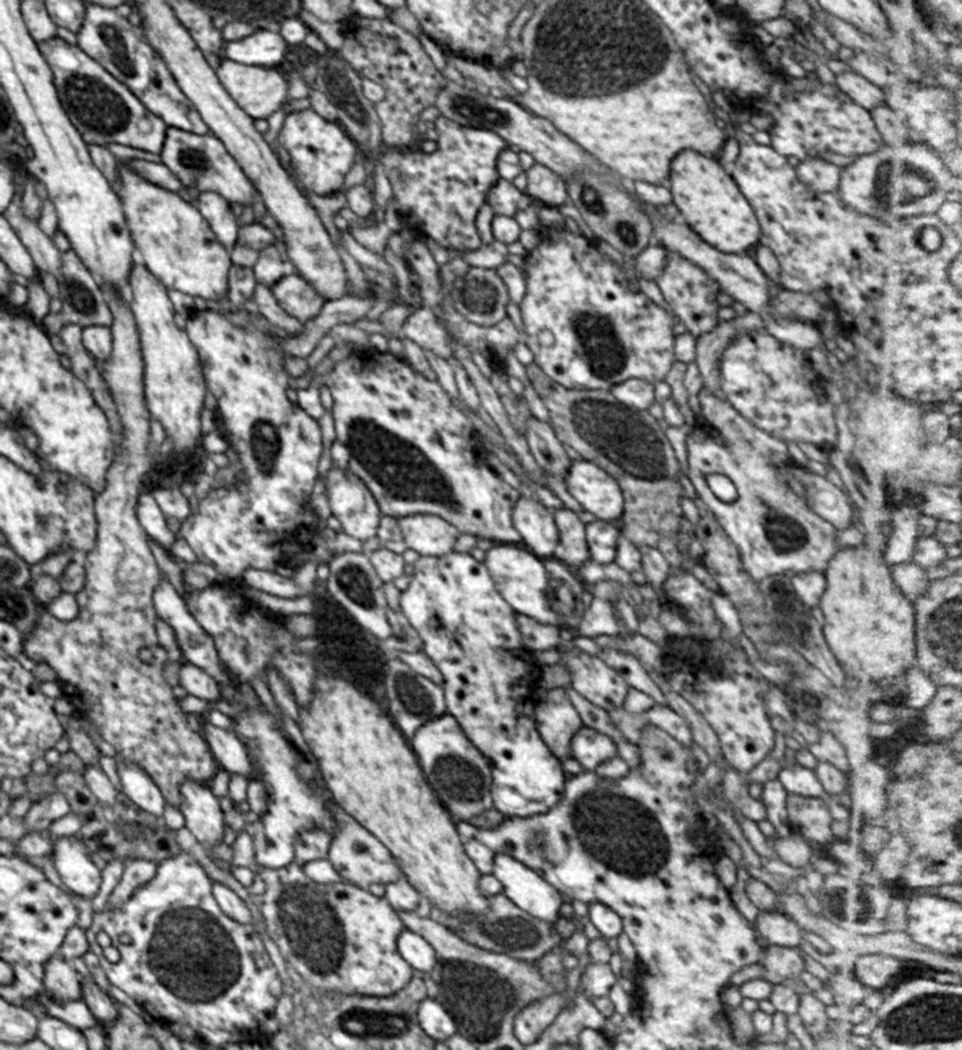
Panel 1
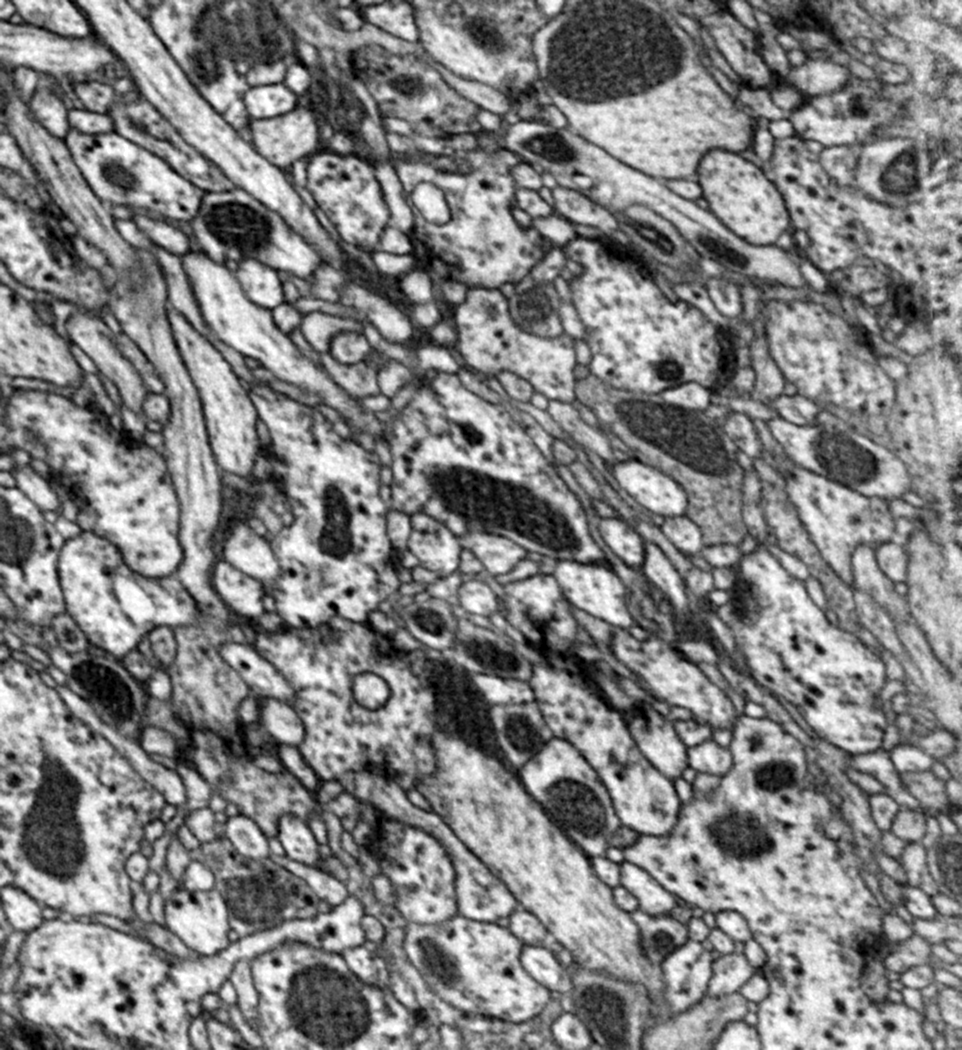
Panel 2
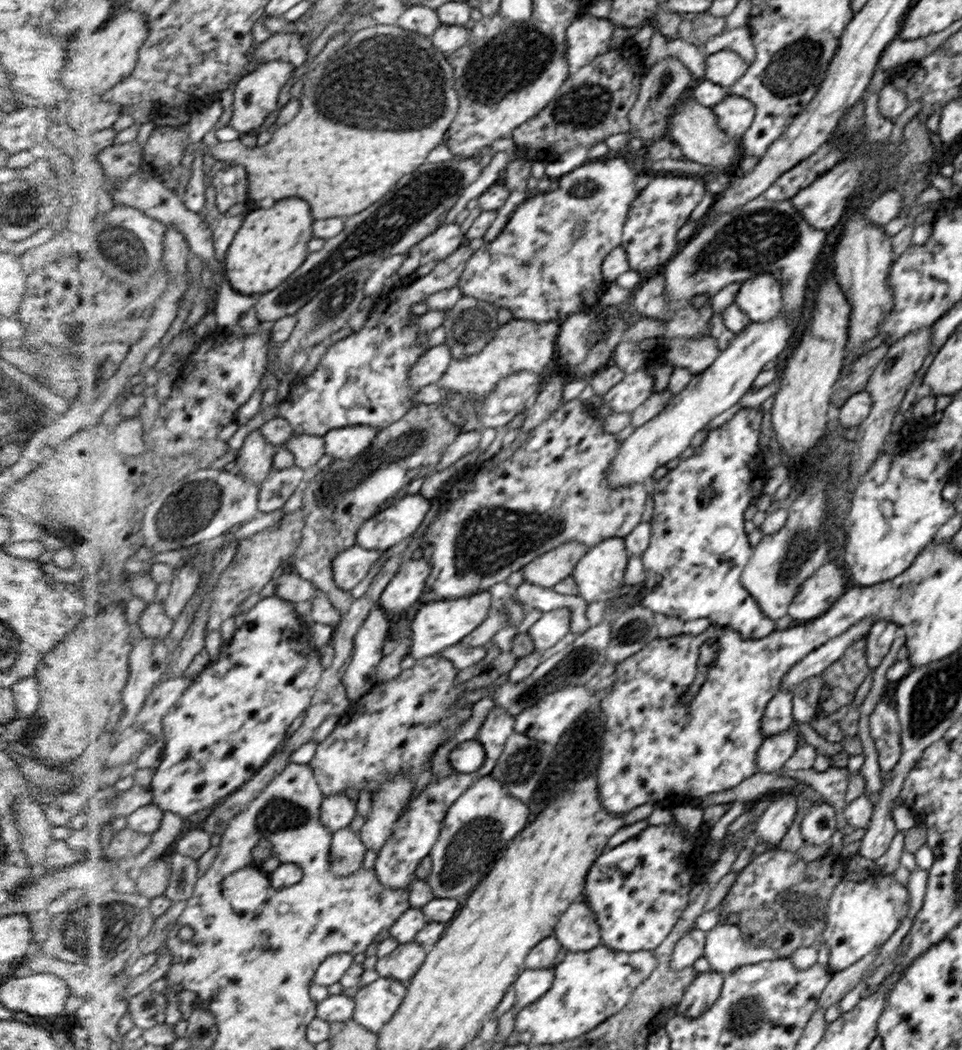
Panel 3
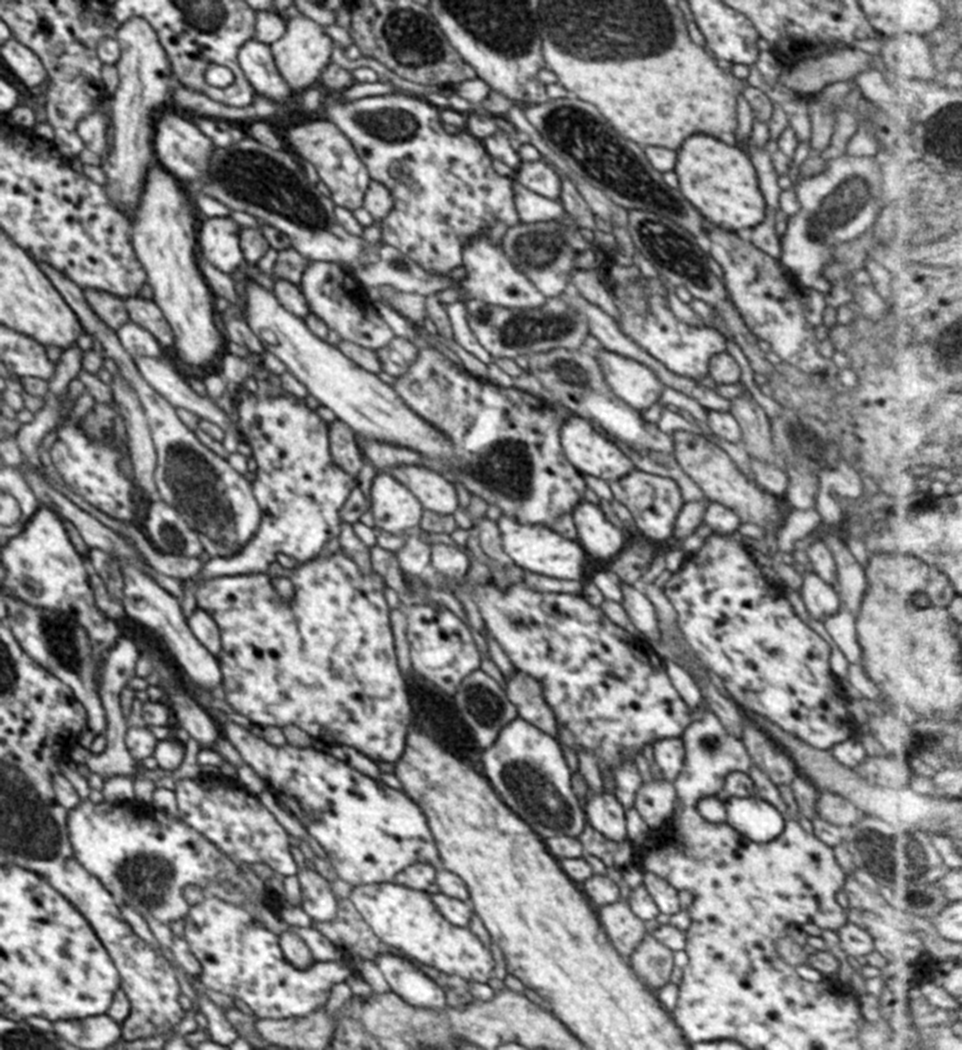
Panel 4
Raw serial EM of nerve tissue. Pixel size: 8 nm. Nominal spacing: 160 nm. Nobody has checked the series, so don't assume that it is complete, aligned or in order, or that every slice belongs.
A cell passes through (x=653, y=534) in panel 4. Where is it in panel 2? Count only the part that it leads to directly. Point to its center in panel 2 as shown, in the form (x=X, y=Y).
(x=681, y=531)

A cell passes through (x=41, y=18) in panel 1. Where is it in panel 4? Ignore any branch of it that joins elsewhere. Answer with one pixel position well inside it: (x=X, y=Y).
(x=24, y=62)

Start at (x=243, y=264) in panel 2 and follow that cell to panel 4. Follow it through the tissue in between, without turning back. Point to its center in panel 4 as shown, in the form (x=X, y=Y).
(x=218, y=240)

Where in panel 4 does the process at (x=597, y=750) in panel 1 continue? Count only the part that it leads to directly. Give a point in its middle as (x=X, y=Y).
(x=670, y=753)

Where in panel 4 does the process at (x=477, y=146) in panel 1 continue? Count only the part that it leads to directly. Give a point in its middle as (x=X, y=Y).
(x=445, y=190)

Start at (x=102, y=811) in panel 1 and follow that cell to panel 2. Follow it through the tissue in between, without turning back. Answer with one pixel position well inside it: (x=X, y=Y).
(x=264, y=895)

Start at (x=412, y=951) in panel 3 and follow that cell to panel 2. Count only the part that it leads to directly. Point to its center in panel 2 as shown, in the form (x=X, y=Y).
(x=660, y=936)

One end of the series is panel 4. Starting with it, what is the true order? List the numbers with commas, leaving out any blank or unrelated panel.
4, 3, 2, 1

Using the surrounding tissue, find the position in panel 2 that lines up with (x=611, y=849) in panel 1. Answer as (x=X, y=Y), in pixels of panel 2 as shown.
(x=725, y=847)

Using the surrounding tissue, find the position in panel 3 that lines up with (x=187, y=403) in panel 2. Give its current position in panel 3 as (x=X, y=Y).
(x=839, y=404)

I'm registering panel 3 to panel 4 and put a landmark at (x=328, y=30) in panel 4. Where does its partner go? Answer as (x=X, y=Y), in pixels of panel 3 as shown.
(x=658, y=95)

